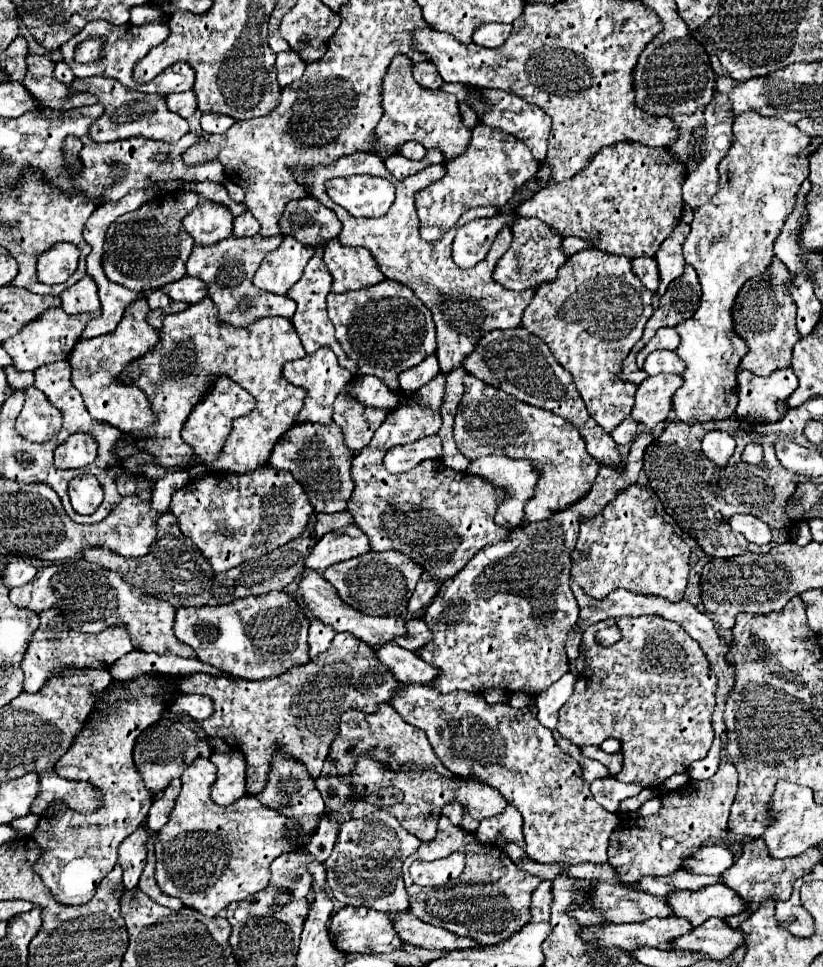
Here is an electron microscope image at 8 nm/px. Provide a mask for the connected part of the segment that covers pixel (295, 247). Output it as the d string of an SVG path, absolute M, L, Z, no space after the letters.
M286 236L280 248L262 260L254 282L260 289L272 289L272 292L283 292L284 295L294 286L294 282L302 278L302 272L312 256L312 246L300 244L294 236Z

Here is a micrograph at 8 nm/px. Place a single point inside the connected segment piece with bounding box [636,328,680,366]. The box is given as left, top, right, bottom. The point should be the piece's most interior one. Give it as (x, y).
(667, 339)

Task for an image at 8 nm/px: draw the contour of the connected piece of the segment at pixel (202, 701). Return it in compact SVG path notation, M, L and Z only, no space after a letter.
M178 696L170 704L172 714L188 714L194 720L204 720L212 714L212 700L206 696Z

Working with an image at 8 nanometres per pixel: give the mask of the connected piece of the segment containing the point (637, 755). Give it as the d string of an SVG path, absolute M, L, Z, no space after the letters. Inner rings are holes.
M624 616L620 620L604 620L592 624L582 634L582 650L586 656L584 672L578 674L574 692L560 710L558 732L574 742L576 746L600 746L608 738L616 738L622 746L622 772L616 774L616 780L626 784L640 784L642 788L658 788L674 774L686 772L694 760L700 760L708 754L714 728L712 712L716 706L714 694L718 680L710 670L708 658L704 656L700 644L688 632L670 620L660 616ZM616 624L622 632L622 640L610 648L596 644L594 636L600 628Z

